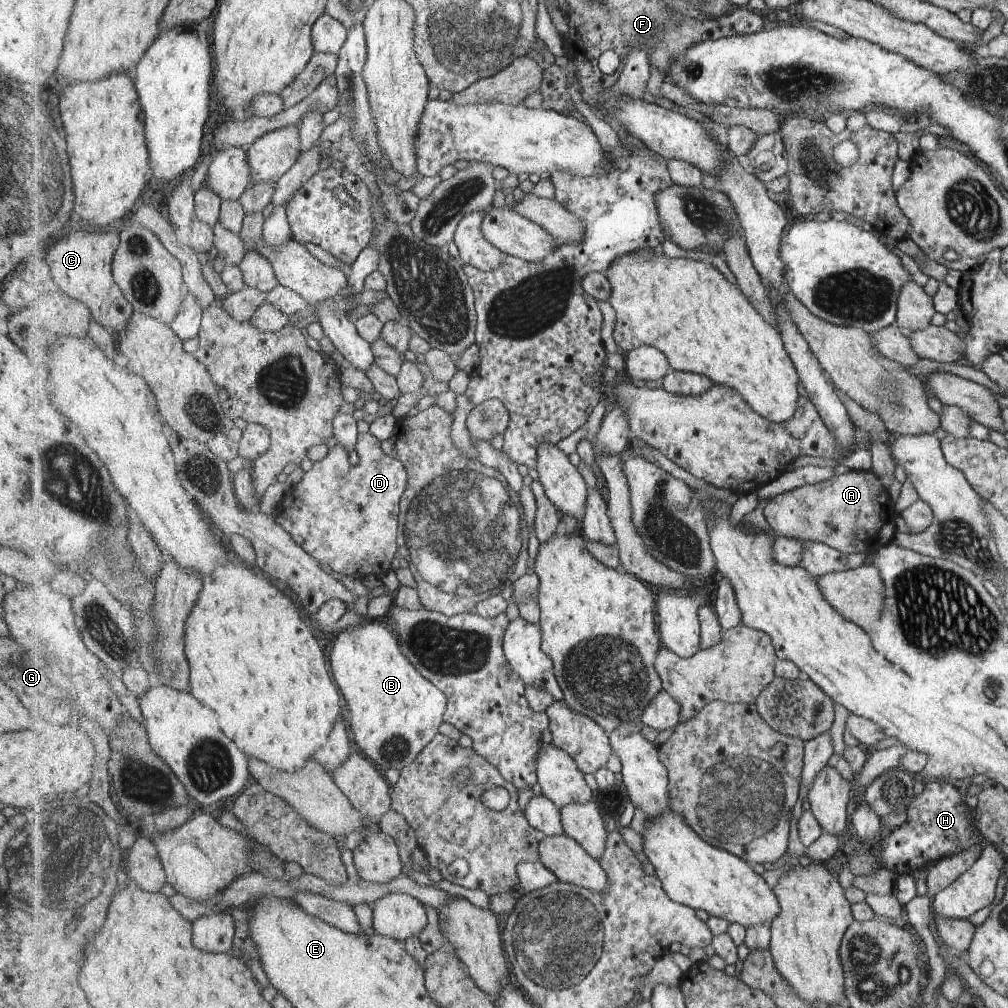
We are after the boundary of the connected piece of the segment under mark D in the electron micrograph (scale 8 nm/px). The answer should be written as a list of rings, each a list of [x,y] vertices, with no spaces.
[[[367,432],[358,437],[355,453],[335,445],[326,457],[314,463],[296,486],[285,491],[284,499],[278,506],[276,522],[279,526],[283,526],[295,543],[331,574],[363,580],[369,575],[379,579],[391,571],[391,562],[397,554],[400,503],[407,491],[408,474],[406,466],[396,455],[385,454],[382,444],[379,438]]]

